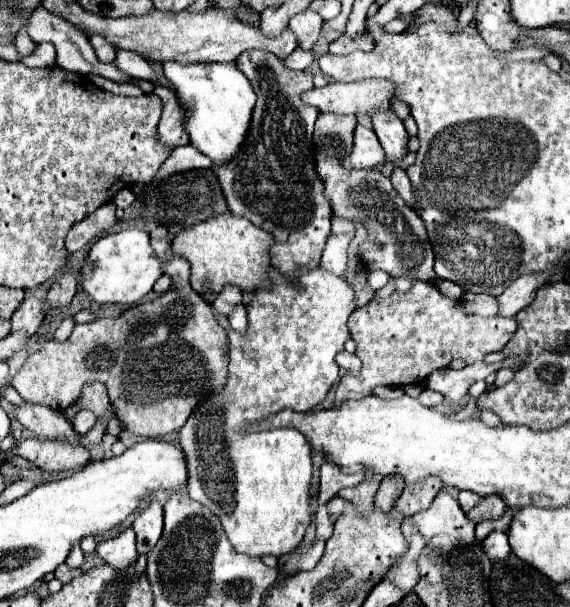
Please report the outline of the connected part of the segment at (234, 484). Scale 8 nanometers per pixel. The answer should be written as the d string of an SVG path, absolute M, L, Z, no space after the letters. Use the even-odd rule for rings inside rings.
M270 268L270 278L272 278L272 286L270 288L264 288L264 290L258 290L254 292L254 298L248 306L248 332L242 336L238 332L230 332L228 338L230 338L230 366L228 366L228 382L224 386L222 392L210 396L208 400L200 402L196 406L196 410L192 412L192 416L188 418L188 422L184 424L184 428L178 432L178 442L180 446L184 448L186 452L186 460L188 460L188 470L190 470L190 478L188 478L188 494L192 500L204 504L206 508L210 508L222 522L222 528L230 540L230 544L236 548L236 552L242 552L246 556L252 556L252 558L262 558L262 556L284 556L292 550L296 550L306 534L306 528L310 526L312 522L312 508L310 508L310 486L312 486L312 450L310 450L310 444L306 442L306 438L294 430L294 428L280 428L280 430L266 430L266 432L256 432L256 434L248 434L246 432L246 424L248 422L262 422L268 414L274 414L274 412L280 412L284 408L294 408L296 412L308 412L312 410L314 406L318 406L330 386L334 384L334 380L338 378L338 364L334 362L334 356L344 350L344 342L350 338L350 332L348 332L348 316L354 312L356 308L356 302L354 302L354 292L352 292L352 286L348 282L344 282L342 278L338 276L332 276L328 272L324 272L322 268L314 268L314 270L302 270L300 274L300 284L288 284L288 280L276 270L276 268Z

